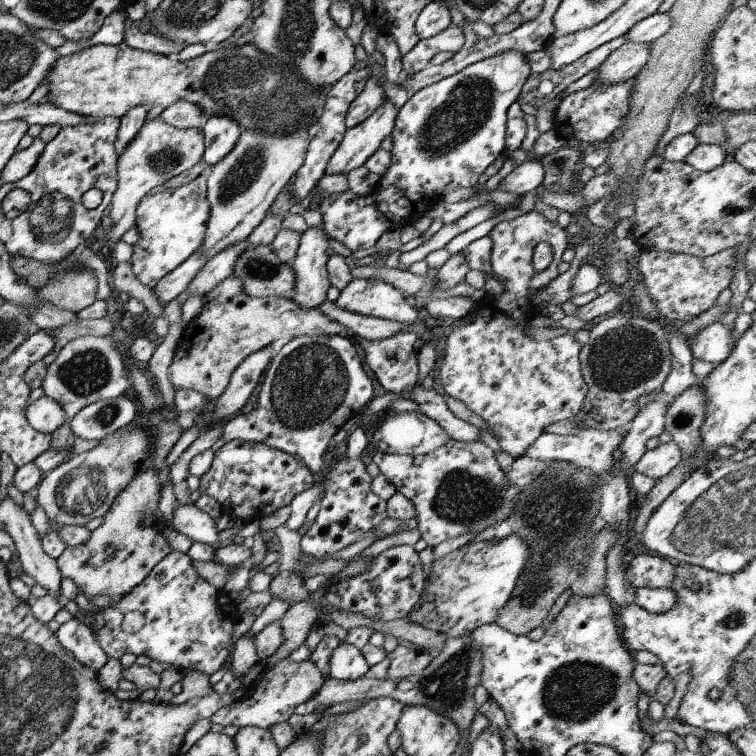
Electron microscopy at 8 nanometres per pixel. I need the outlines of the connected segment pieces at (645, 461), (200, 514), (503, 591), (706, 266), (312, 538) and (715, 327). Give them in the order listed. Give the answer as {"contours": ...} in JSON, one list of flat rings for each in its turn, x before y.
{"contours":[[[668,441,659,443,652,450,646,450,634,464,633,470,656,481,680,463,679,447,673,441]],[[193,503,178,504,171,514,170,522,174,532,187,536,192,542,205,543,214,549,219,547,213,519]],[[511,533,510,535,503,537,502,539,493,538,490,541,473,541,469,546,463,545,455,551,451,551,445,555,443,555,440,560,434,560,431,563,431,567,429,568,429,572,427,574,427,579,423,582,424,592,420,594,420,599,418,600,417,606,419,608,412,613,409,612,409,623,415,623,424,629,431,629,432,631,437,631,438,633,445,634,446,638,461,638,467,637,471,631,474,631,477,627,481,625,489,625,490,623,495,623,497,617,499,616,500,608,509,600,511,596,513,587,516,583,516,578,518,574,525,568,525,564,527,560,529,560,529,556,531,556,532,551,527,548,525,542,522,542,519,537]],[[731,247,706,257,643,250,643,253,637,256,635,266,643,276,642,281,658,313,666,318,666,322,689,322,704,313,715,302,717,294,731,282,732,268,736,262,734,254,735,248]],[[343,457,322,476,320,506,311,526,300,536,300,550,317,559,335,554,341,548,357,541,385,518,386,501,377,498,370,489,372,479,359,459]],[[719,322,697,329,688,342,692,358,705,360,712,365,723,362,733,348,730,330]]]}

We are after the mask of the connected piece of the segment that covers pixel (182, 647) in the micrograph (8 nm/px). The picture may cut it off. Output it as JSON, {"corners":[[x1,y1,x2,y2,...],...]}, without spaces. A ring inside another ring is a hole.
{"corners":[[171,550,139,584,113,601,100,611,79,609,80,616,91,617,87,628,107,658,119,659,125,653,142,654,182,672,201,672,207,677,223,664,230,664,236,602,202,579,185,553],[127,612,139,612,143,616,143,626,137,632,128,634,121,630,121,622]]}

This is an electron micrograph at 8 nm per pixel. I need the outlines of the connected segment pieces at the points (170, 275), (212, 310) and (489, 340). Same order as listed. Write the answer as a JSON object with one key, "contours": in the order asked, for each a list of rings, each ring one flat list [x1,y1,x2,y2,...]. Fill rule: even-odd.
{"contours":[[[197,250,191,254,188,259,185,259,178,267,175,267,171,272,168,272,155,287,152,288,153,294,157,296,157,300,164,305,169,302,175,295,178,295,182,290,185,290,186,284,195,276,198,268,203,266,205,259]],[[227,277,203,296,199,314,184,327,168,366,169,382,175,389,191,389,215,400,227,386,234,368,247,355,269,344,291,337,333,336,345,333,345,326,327,318,319,309,302,309,283,297,250,297,242,291,240,279]],[[535,211,525,213,514,220,494,224,486,236,491,241,489,264,504,291,499,297,483,295,469,310,473,317,471,322,442,339,440,353,443,362,439,366,437,378,445,392,444,396,451,396,463,402,473,414,484,420,490,428,490,434,498,440,500,450,507,452,515,460,525,455,525,451,543,432,544,426,571,418,581,408,588,389,581,374,578,357,580,345,572,333,541,341,534,341,523,335,523,330,529,326,532,315,538,311,527,302,527,294,543,288,559,274,557,264,567,244,570,243,570,236,556,221,549,221],[543,241,549,243,552,248,552,260,542,272,533,272,533,247]]]}

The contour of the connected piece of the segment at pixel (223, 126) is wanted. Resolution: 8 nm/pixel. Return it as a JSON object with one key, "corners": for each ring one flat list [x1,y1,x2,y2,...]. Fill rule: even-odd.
{"corners":[[209,115,199,129,204,144,202,160,209,166,219,162,233,148,241,132,237,122,225,115]]}

